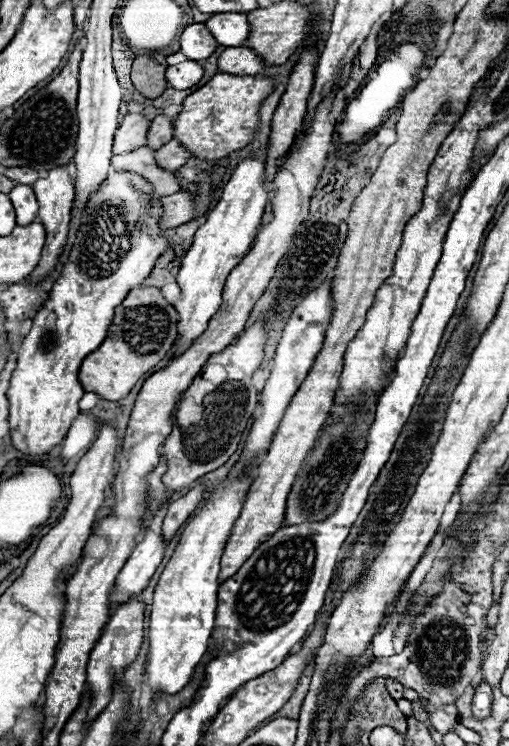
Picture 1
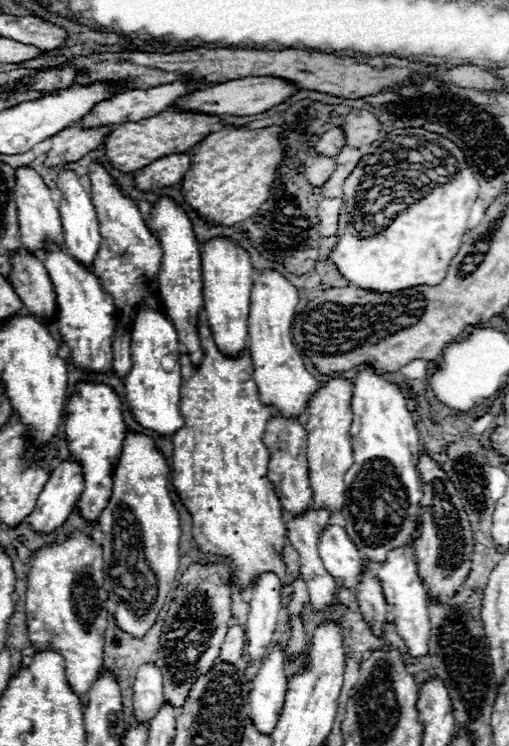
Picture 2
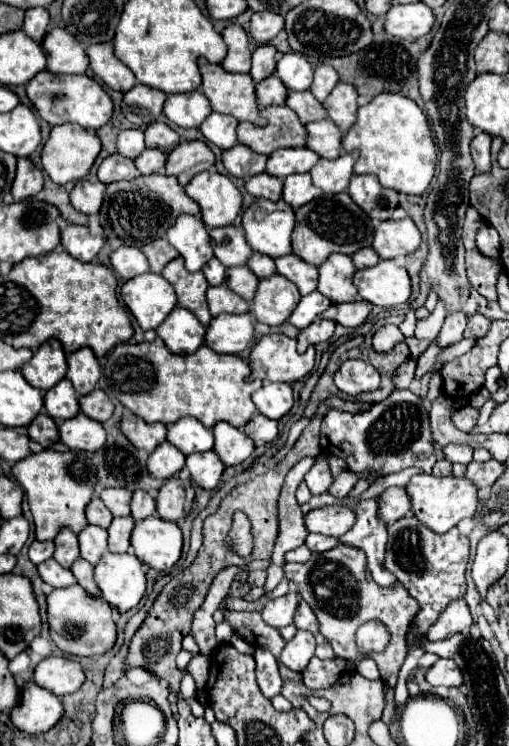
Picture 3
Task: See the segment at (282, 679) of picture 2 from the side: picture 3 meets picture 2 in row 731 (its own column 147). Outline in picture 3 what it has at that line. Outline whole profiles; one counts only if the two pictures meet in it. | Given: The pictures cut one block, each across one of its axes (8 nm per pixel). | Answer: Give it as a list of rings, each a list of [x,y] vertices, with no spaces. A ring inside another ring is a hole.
[[[122,246],[122,248],[112,252],[110,262],[112,262],[114,270],[118,272],[118,276],[122,276],[124,280],[130,280],[138,274],[150,272],[150,262],[148,262],[148,258],[144,256],[144,252],[140,248]]]

